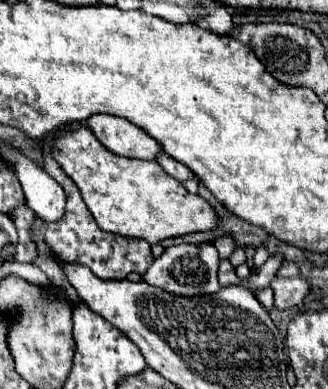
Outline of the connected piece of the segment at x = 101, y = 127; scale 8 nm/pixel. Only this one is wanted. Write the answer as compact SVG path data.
M98 113L96 117L88 117L86 127L98 137L98 141L112 153L122 157L136 159L154 159L162 153L160 145L148 133L144 133L138 125L124 121L120 117L112 117L106 113Z

